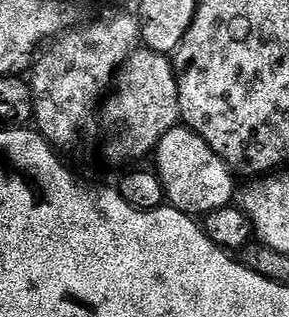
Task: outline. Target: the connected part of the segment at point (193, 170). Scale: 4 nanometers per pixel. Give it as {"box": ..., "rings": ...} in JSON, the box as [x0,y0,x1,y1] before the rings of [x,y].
{"box":[156,125,235,217],"rings":[[[179,125],[168,129],[168,133],[164,133],[158,142],[157,155],[156,170],[162,178],[169,206],[177,211],[185,211],[191,217],[205,217],[235,202],[235,172],[214,152],[212,145],[208,145],[208,141],[204,141],[204,137],[200,137],[191,127]]]}

